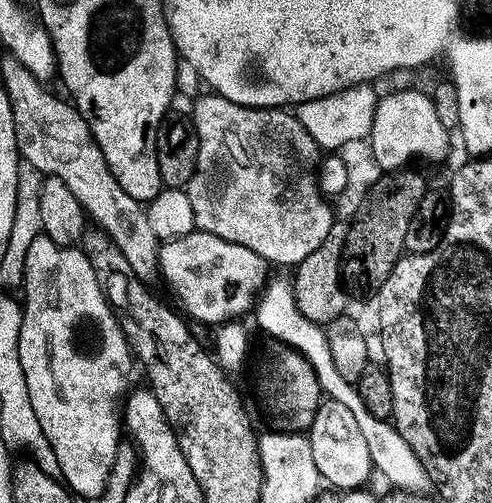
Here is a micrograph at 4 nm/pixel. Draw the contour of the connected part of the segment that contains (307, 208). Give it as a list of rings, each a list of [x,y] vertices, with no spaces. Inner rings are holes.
[[[212,91],[206,94],[206,97],[198,96],[194,103],[192,118],[199,135],[199,155],[195,175],[191,175],[184,188],[187,199],[191,199],[191,211],[195,211],[196,228],[231,243],[242,244],[266,263],[273,264],[274,261],[277,265],[297,266],[323,243],[323,239],[327,239],[327,231],[331,231],[335,220],[319,184],[319,146],[307,127],[299,123],[296,112],[288,108],[259,109],[255,105],[240,105]],[[253,159],[257,159],[257,171],[251,165]],[[251,183],[257,187],[257,207],[233,207],[241,203],[241,193],[245,195],[245,187]]]

